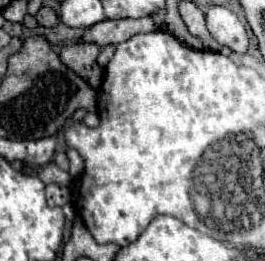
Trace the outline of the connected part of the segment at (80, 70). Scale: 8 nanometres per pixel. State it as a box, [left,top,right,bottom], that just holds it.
[60,41,104,89]

